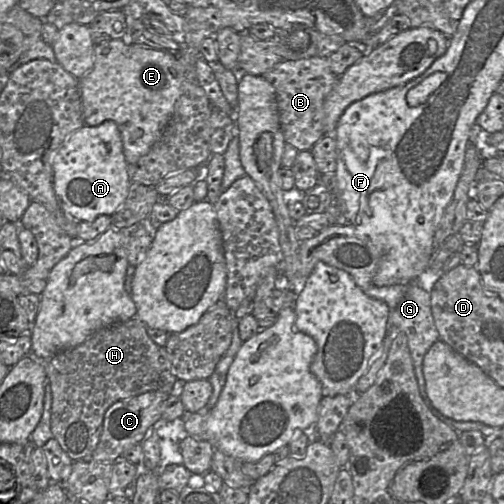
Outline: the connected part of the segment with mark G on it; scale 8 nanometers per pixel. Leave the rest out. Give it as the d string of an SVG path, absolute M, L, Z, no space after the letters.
M418 282L383 287L376 287L372 285L368 289L362 291L369 297L385 302L389 307L388 327L397 327L407 336L407 344L412 358L420 395L431 413L442 422L452 426L457 432L479 430L484 435L487 442L496 437L499 438L500 429L502 427L491 427L482 422L456 421L447 418L433 406L426 393L425 378L423 374L423 360L430 347L439 340L439 333L436 329L431 312L431 291L421 288Z

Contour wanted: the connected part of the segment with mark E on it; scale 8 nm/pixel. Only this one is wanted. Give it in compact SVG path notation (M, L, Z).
M128 39L103 41L94 45L92 70L79 79L83 121L87 126L98 126L105 120L114 121L121 134L126 162L135 164L160 139L181 96L182 84L188 78L184 66L172 53L143 47Z

